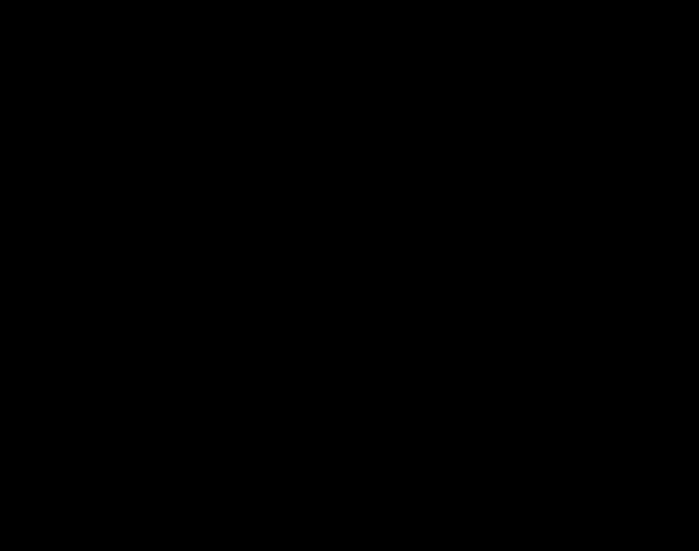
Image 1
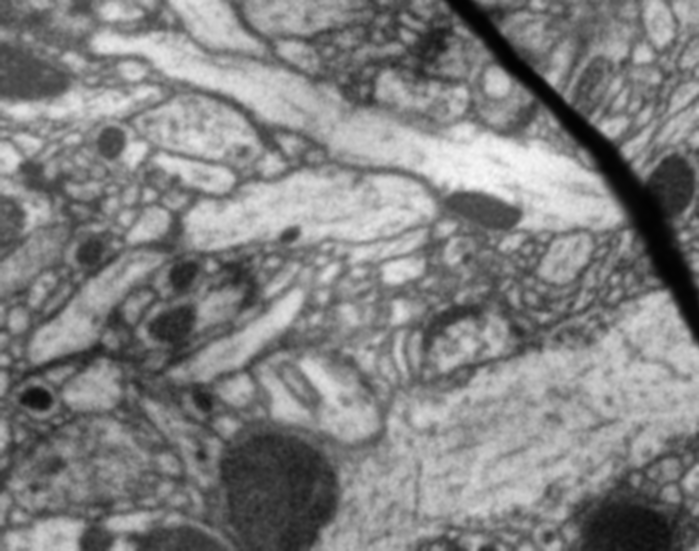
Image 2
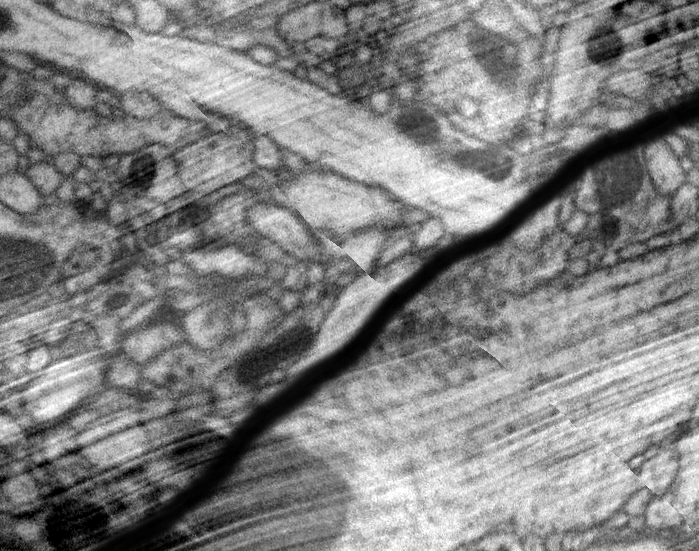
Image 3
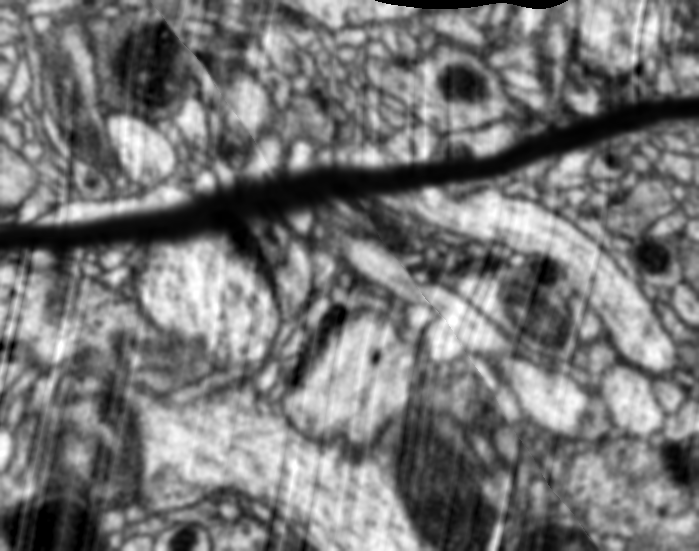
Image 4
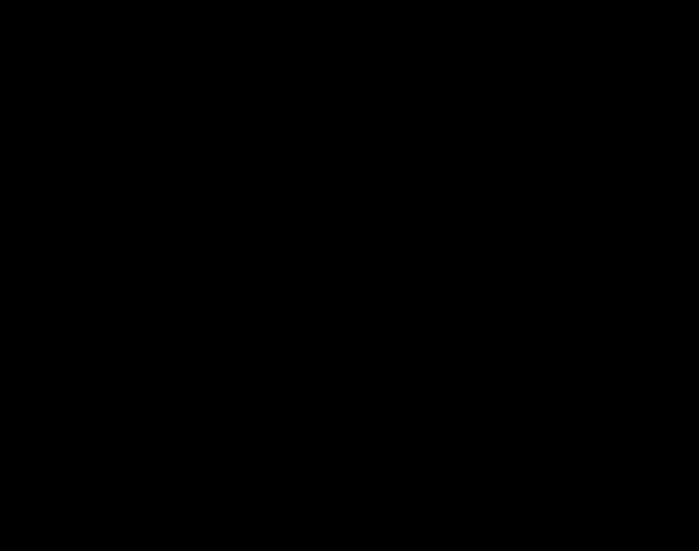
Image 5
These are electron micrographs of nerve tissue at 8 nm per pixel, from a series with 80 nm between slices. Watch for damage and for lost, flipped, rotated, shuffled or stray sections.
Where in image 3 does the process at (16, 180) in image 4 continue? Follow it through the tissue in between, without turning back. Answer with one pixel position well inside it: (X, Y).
(664, 168)

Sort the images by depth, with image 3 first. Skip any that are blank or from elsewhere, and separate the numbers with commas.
3, 2, 4

